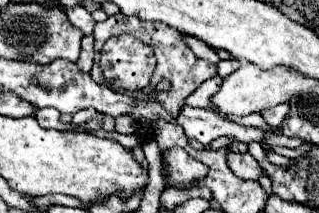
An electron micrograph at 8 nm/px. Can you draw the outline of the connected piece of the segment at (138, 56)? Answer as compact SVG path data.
M132 35L110 37L100 53L100 67L108 83L118 91L140 91L148 87L156 57L150 45Z

